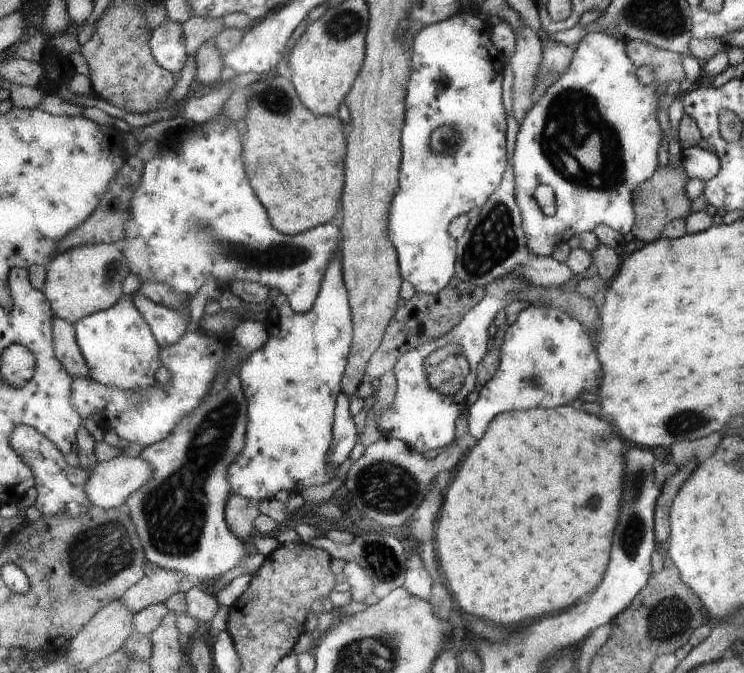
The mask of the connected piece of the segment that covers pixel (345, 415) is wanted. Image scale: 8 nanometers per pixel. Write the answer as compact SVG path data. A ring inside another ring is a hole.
M345 394L339 396L335 412L334 436L335 440L331 444L331 466L338 468L351 456L349 452L359 443L359 430L353 422L353 417L349 414L349 404L352 400Z

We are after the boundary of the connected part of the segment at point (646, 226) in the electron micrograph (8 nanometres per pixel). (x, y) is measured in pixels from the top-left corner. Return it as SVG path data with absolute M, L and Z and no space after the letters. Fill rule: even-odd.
M667 162L666 166L655 170L651 178L633 192L633 210L635 210L637 219L632 231L635 238L644 241L645 244L654 242L659 238L659 234L666 224L678 219L685 220L690 215L691 201L686 198L684 190L687 180L687 174L681 164L673 167Z

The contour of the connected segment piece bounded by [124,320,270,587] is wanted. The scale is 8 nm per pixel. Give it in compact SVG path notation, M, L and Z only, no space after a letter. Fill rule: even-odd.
M243 320L226 336L230 340L231 356L227 358L223 368L219 368L219 376L215 378L215 384L211 385L211 392L207 394L198 409L187 414L179 422L178 429L169 438L141 450L138 457L149 462L155 474L151 474L153 476L151 481L143 488L139 488L125 502L124 507L135 522L147 560L161 569L177 570L185 576L185 579L202 587L217 582L233 568L240 566L245 574L254 576L267 561L266 556L259 554L249 543L239 539L227 525L226 507L232 496L229 466L235 462L239 454L243 453L243 448L247 444L245 432L249 416L247 416L247 398L239 380L239 364L249 354L262 350L270 341L270 337L264 322L255 322L255 320Z

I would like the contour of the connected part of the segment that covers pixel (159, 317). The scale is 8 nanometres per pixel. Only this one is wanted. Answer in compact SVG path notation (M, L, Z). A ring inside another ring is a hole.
M135 292L134 304L139 306L139 312L147 320L155 339L162 348L179 342L187 333L187 325L190 321L189 309L184 313L163 304L157 304L141 294Z

